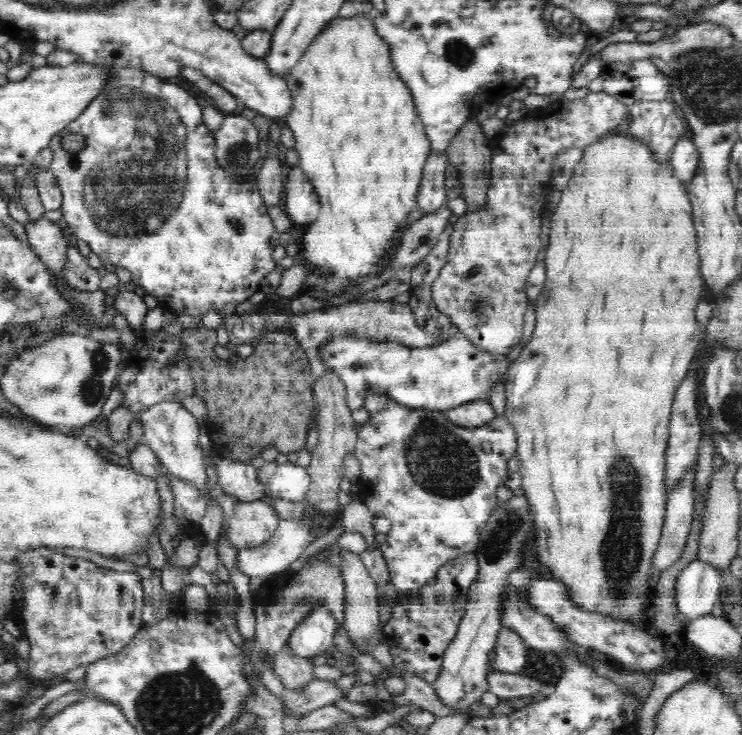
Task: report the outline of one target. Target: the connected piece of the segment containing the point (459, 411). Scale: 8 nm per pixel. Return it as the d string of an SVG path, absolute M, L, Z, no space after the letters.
M473 400L444 411L450 422L463 428L480 428L497 418L496 410L488 400Z

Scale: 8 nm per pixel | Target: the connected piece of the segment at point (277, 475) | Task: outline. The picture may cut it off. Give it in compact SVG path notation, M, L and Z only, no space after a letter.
M286 462L278 465L275 473L267 480L267 496L280 500L302 501L306 499L310 485L311 478L308 474L307 467Z

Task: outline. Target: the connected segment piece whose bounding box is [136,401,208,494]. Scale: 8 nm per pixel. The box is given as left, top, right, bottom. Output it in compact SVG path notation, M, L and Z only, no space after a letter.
M162 401L136 414L144 427L141 441L148 445L155 455L166 466L170 476L177 476L182 482L197 486L202 494L208 486L208 474L204 455L200 448L198 437L200 425L195 416L184 408L181 403Z

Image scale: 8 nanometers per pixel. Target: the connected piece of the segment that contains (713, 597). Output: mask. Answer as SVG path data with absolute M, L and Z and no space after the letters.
M700 559L691 561L680 571L675 584L676 607L688 620L708 615L718 604L722 592L722 575Z

